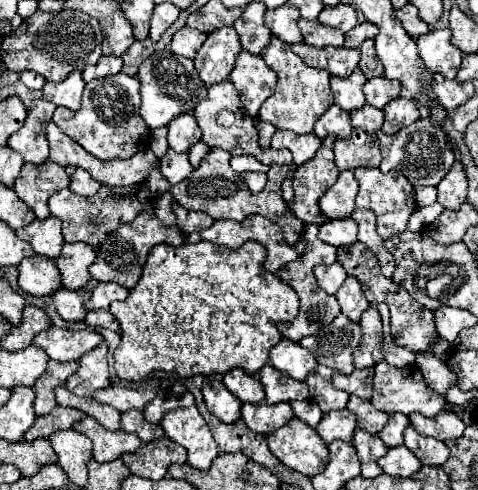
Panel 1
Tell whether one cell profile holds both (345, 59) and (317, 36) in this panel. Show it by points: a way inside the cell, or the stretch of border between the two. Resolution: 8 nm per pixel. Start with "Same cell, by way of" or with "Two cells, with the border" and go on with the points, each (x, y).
Two cells, with the border (302, 43), (309, 44), (309, 46), (314, 46), (315, 48), (326, 48), (327, 46), (334, 46), (335, 48), (344, 47)

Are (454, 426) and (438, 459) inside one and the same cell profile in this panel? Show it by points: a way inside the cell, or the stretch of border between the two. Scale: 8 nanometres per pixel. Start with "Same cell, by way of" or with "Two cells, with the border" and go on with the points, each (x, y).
Two cells, with the border (410, 423), (413, 424), (419, 434), (432, 436), (446, 443)

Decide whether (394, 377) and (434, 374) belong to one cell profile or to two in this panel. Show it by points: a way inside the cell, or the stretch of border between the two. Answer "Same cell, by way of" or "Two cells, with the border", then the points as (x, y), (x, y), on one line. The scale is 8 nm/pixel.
Two cells, with the border (415, 366), (420, 370), (420, 373), (424, 376), (425, 382), (435, 392), (444, 395)

